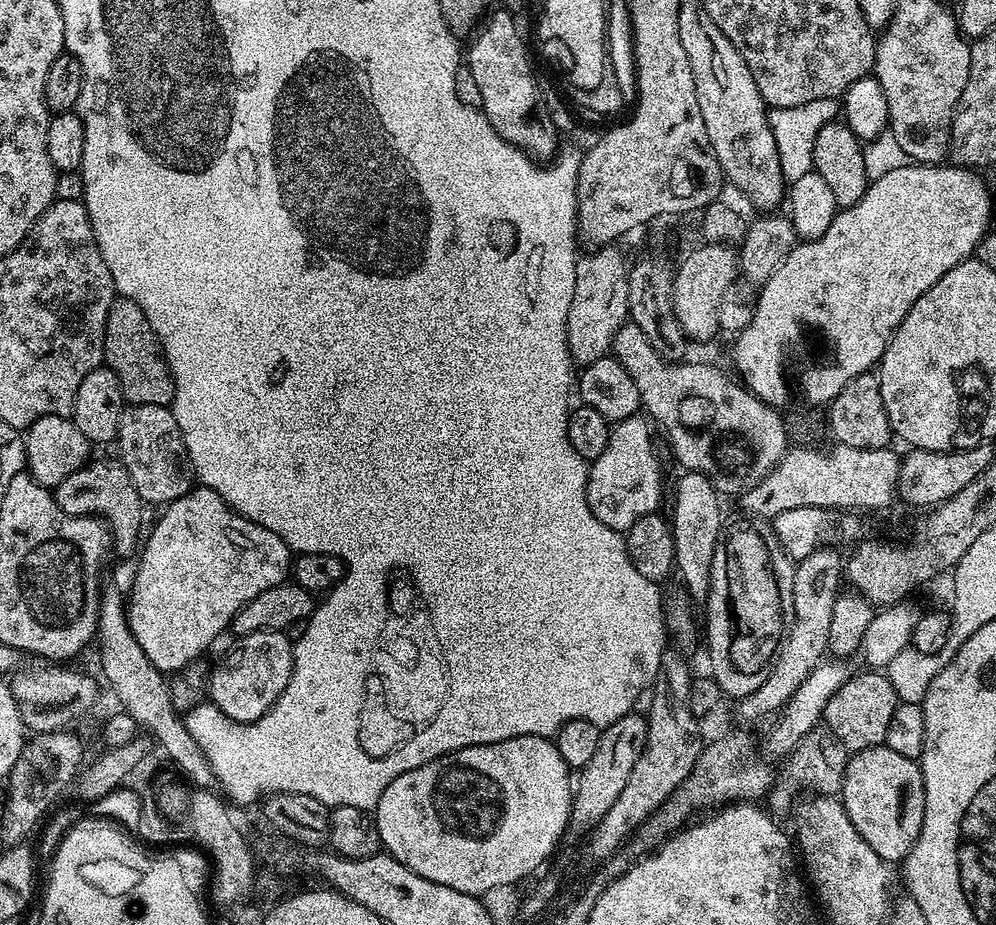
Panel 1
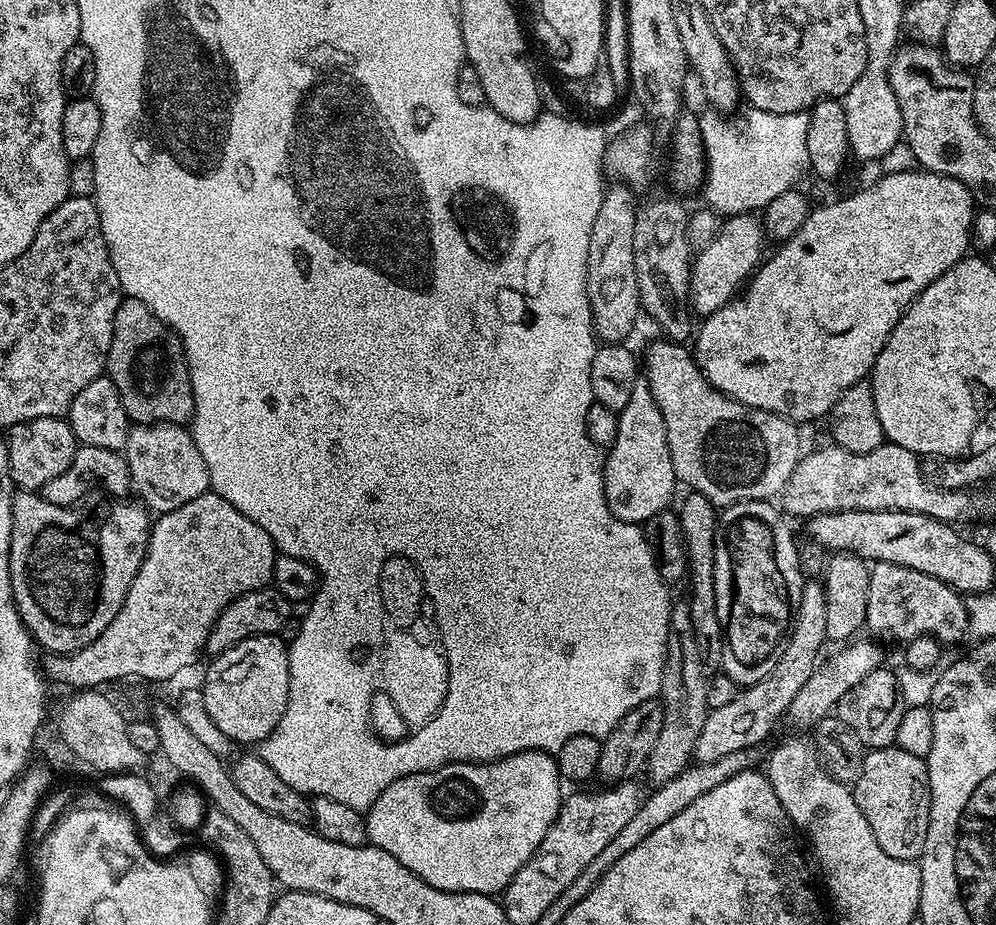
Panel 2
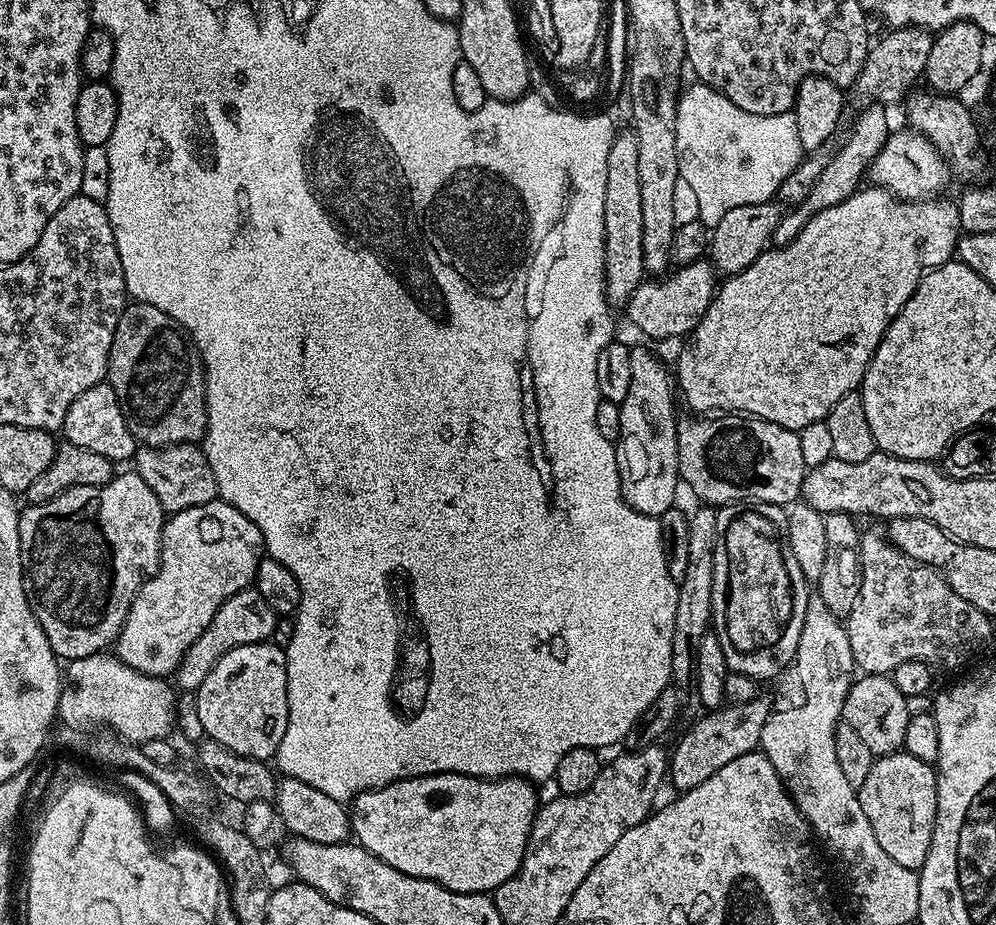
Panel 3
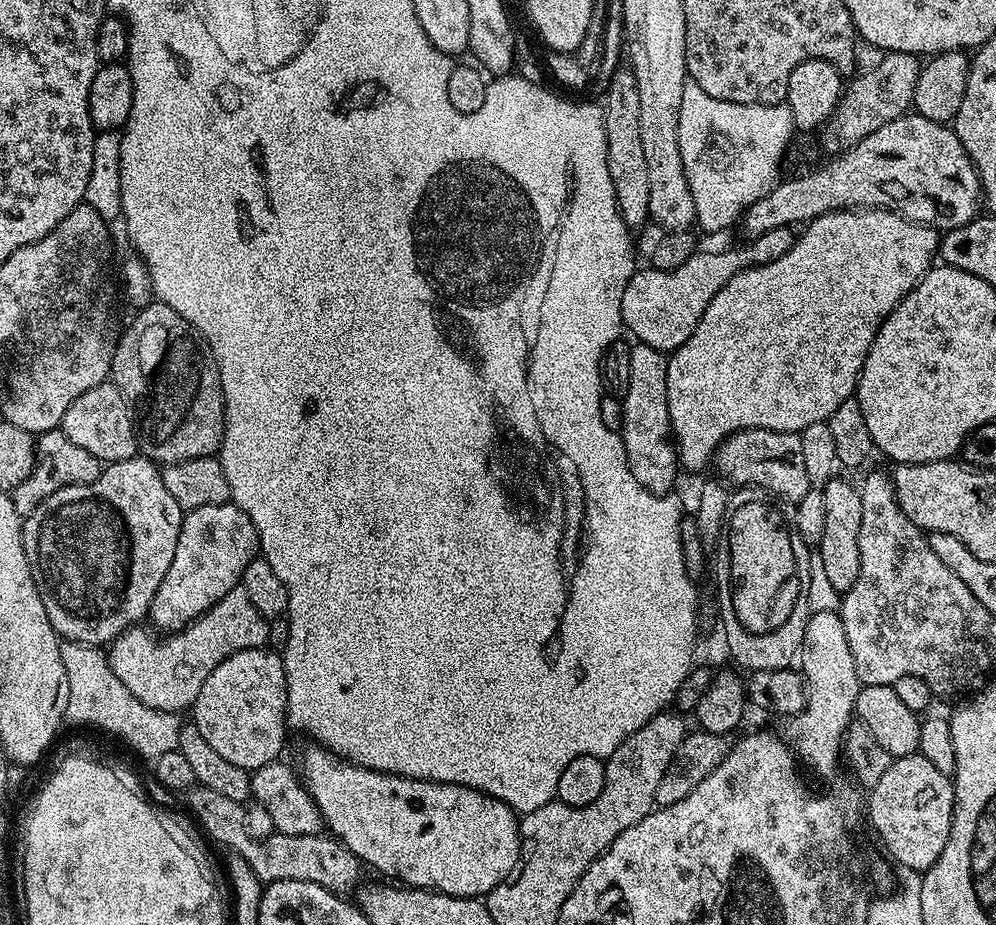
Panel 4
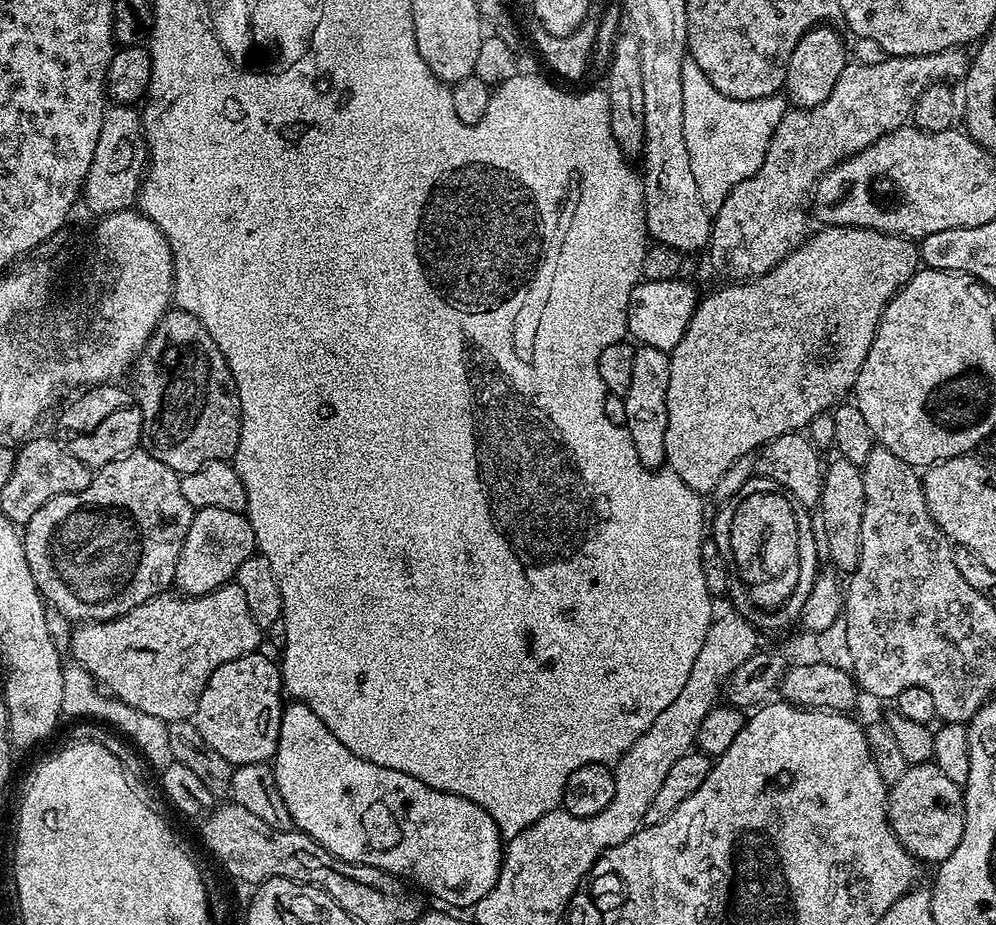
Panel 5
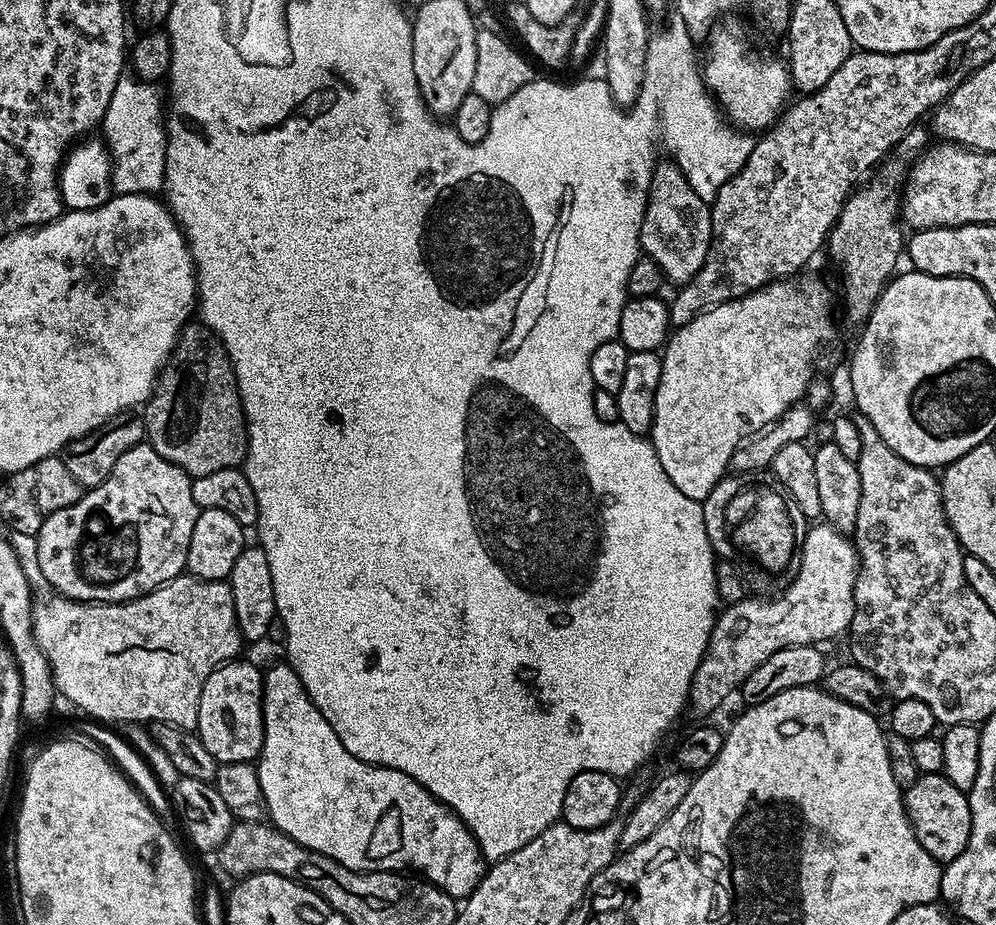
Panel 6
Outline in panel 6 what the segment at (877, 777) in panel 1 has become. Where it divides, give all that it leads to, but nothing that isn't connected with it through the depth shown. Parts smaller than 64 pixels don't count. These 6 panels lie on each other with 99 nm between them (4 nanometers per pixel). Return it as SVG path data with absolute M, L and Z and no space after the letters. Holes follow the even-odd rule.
M941 773L917 775L916 781L904 792L904 809L908 812L908 820L926 854L941 862L947 862L958 858L958 854L966 850L972 825L968 797Z

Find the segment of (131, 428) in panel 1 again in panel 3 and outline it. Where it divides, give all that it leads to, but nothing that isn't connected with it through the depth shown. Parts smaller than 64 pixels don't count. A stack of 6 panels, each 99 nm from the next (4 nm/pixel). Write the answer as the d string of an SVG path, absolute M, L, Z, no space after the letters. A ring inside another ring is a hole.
M169 444L166 448L141 447L134 457L134 470L158 494L165 513L181 512L190 506L202 506L217 499L214 470L206 462L203 447L195 444Z

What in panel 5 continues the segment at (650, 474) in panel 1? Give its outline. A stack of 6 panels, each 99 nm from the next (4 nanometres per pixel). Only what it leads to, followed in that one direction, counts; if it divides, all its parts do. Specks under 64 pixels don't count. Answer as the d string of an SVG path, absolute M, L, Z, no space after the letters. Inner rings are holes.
M640 346L634 354L634 371L630 377L630 390L624 395L626 422L623 427L628 430L629 441L634 446L638 458L645 468L656 470L665 463L666 450L666 390L670 386L669 353L654 350L654 346Z

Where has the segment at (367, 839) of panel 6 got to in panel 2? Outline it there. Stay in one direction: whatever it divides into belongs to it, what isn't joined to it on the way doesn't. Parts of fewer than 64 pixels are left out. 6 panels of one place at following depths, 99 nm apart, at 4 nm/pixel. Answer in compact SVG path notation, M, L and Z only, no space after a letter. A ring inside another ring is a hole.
M519 752L510 754L501 760L493 760L490 764L447 764L429 772L410 774L398 778L398 782L390 782L390 786L386 786L386 790L382 790L382 794L378 794L378 798L368 809L366 813L368 838L377 848L386 850L386 854L398 858L398 862L402 862L402 866L406 866L406 870L410 870L418 878L422 878L438 890L480 892L483 896L500 894L503 893L504 887L512 881L514 874L518 874L518 870L522 870L522 866L526 866L526 862L535 854L542 838L546 838L546 830L550 830L554 818L560 813L562 803L560 784L562 785L562 777L560 771L556 769L555 755L547 752Z

